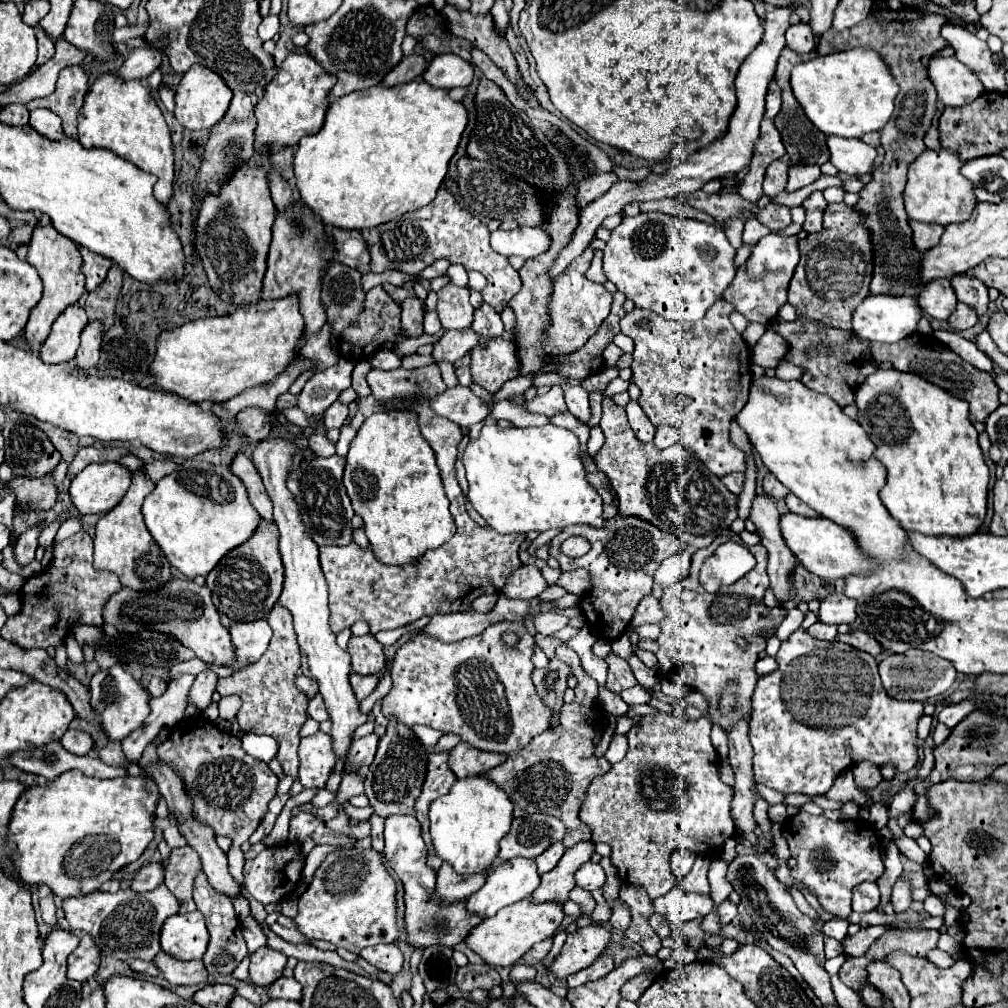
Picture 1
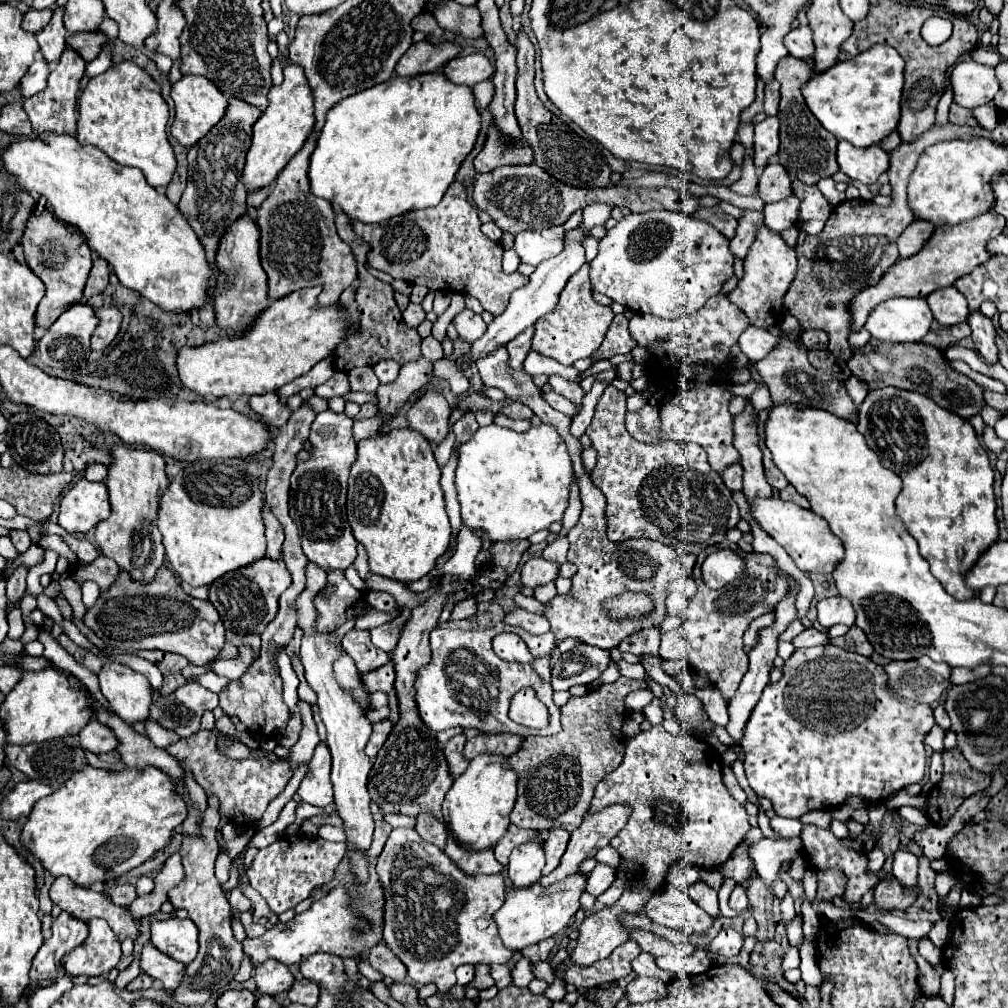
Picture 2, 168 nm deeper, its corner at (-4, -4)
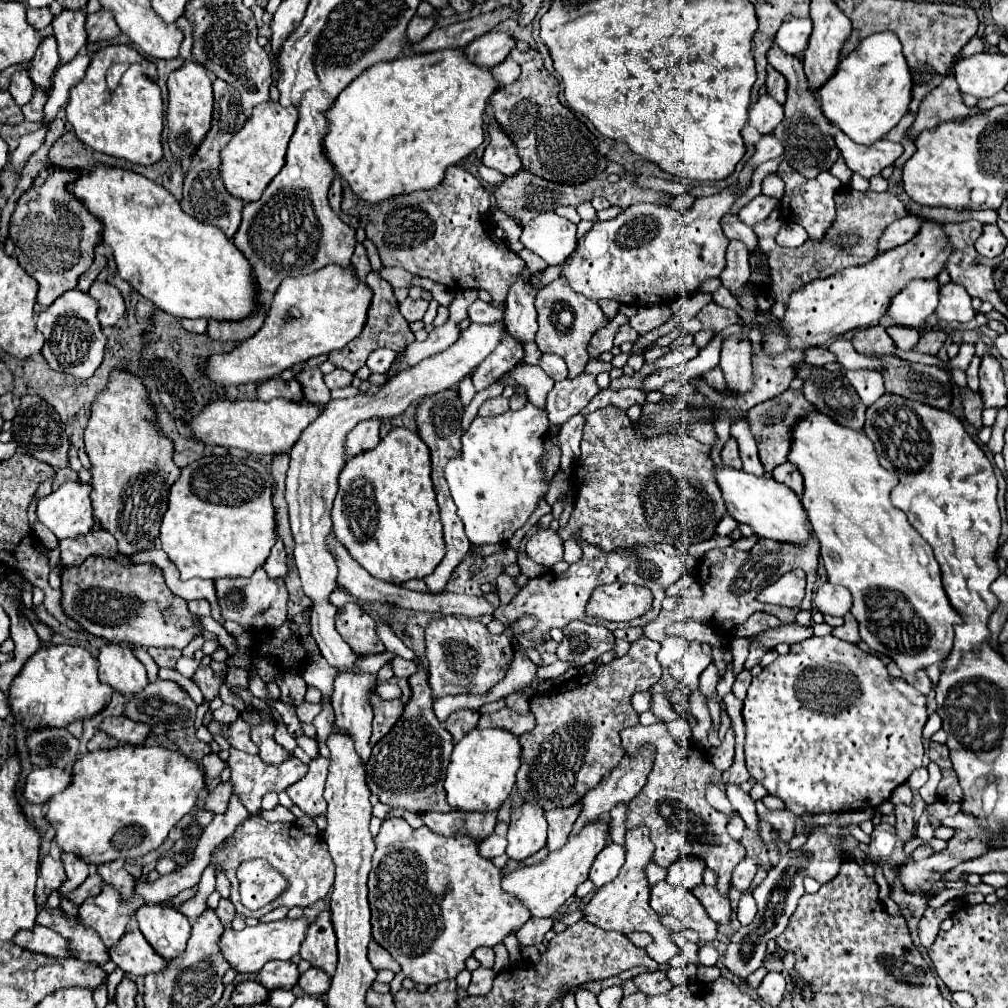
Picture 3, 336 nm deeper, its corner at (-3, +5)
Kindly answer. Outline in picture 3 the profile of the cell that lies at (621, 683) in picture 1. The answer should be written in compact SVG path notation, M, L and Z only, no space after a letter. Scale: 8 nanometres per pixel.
M642 637L632 643L628 655L618 657L610 665L600 665L594 675L574 675L544 695L532 695L532 713L536 717L536 727L520 737L522 765L516 775L516 787L524 801L536 801L544 811L572 807L588 793L588 789L594 789L608 773L612 773L612 769L616 769L616 765L620 765L622 757L626 755L622 749L620 731L638 723L638 713L632 709L630 699L634 693L648 691L654 683L660 681L662 667L656 659L658 651L660 643Z

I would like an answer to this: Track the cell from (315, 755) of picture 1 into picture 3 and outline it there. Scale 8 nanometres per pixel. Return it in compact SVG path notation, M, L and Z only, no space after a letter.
M318 755L310 761L308 773L296 781L292 787L286 789L290 799L310 817L316 817L320 813L326 813L326 801L324 801L324 783L328 775L328 759Z

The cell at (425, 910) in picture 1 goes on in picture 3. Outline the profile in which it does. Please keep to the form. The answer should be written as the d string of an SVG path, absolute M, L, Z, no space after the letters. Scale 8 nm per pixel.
M386 819L380 833L374 839L376 843L376 851L372 857L372 873L368 879L368 889L370 889L370 909L372 909L372 937L392 953L392 957L402 965L402 973L406 977L410 977L414 983L426 983L426 985L436 985L444 979L454 979L462 969L464 969L464 961L480 947L496 947L500 943L504 943L504 939L510 933L516 933L528 919L530 913L514 899L508 897L508 893L504 893L500 889L500 881L502 881L502 873L500 869L486 857L482 857L478 853L478 845L470 839L470 837L444 837L438 833L432 833L428 827L420 827L420 829L412 829L404 819Z

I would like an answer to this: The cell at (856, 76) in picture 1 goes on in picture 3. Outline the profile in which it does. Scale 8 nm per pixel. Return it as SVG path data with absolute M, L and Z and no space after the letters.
M892 31L866 37L848 53L836 73L818 89L824 117L838 125L852 141L872 145L882 139L908 113L912 99L912 77L902 55L902 45Z

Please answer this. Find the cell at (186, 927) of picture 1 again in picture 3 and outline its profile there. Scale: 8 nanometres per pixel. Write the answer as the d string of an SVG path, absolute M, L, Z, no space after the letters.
M142 905L136 911L138 927L146 941L166 959L184 953L190 939L190 921L174 907Z

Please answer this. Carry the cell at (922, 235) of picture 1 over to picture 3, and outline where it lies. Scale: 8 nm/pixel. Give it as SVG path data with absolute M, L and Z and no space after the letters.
M906 215L900 221L894 221L880 237L880 251L888 251L908 243L918 233L920 225L922 225L922 219L916 215Z

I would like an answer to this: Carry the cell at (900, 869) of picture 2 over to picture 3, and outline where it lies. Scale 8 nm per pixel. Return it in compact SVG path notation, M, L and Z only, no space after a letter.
M896 807L894 809L896 813L896 835L902 843L910 841L914 835L912 835L912 829L914 829L914 815L912 815L912 809L910 807Z

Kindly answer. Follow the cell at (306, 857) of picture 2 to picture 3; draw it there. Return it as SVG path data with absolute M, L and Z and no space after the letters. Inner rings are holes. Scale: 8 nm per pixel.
M252 815L252 817L248 817L248 821L244 821L244 825L240 825L240 829L236 829L234 839L236 839L236 843L230 849L220 851L214 863L216 863L216 871L218 869L226 871L231 883L230 899L236 905L236 911L246 915L246 917L262 917L272 909L276 909L278 905L286 905L286 907L302 905L302 907L308 907L308 905L316 903L318 899L326 897L326 893L330 891L330 887L334 883L336 865L334 865L334 861L332 861L332 857L328 853L328 845L324 845L324 839L320 835L308 835L296 825L268 823L266 819ZM256 857L266 859L274 869L278 869L286 877L286 881L290 885L278 899L268 903L266 907L262 907L258 911L250 911L240 901L236 869L238 869L240 863L244 863L248 859L256 859Z

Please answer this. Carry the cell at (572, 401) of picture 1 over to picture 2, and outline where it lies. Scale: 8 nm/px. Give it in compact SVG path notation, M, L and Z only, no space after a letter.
M557 374L549 376L549 384L551 384L551 388L553 388L557 394L561 394L561 396L569 398L569 400L571 400L571 402L575 402L575 404L581 404L581 400L583 400L583 394L585 394L585 392L581 390L581 386L579 386L579 384L569 382L569 380L565 380L565 378L557 376Z

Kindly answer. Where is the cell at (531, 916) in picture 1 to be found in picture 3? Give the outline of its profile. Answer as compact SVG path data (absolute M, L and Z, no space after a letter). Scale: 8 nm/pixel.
M596 821L592 825L586 825L578 835L570 837L568 843L550 853L544 863L522 867L518 871L512 871L502 877L502 889L510 895L514 895L530 913L532 917L556 917L560 907L574 897L576 887L588 879L590 867L596 859L596 855L606 847L608 843L608 825L602 821Z

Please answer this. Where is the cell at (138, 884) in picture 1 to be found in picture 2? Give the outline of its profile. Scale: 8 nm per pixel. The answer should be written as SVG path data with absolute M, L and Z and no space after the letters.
M107 882L105 894L113 900L113 904L119 904L119 906L129 906L137 898L137 892L131 884L117 884L115 888L111 888L111 882Z

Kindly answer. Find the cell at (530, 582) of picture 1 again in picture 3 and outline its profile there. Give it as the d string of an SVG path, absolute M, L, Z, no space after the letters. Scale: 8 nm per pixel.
M554 529L538 531L526 543L526 555L536 561L538 565L552 567L554 563L562 561L562 539Z

